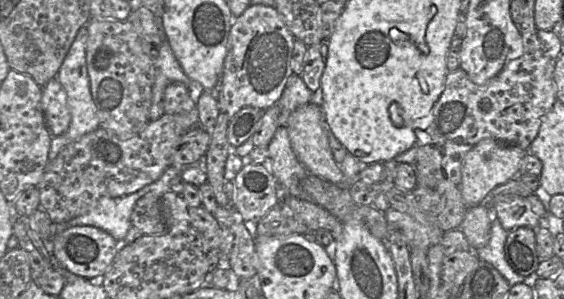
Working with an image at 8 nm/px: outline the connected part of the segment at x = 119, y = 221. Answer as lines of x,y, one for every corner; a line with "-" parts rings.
144,187
139,191
122,197
101,197
85,214
55,225
55,234
73,226
95,226
124,241
132,226
131,214
141,197
145,196

